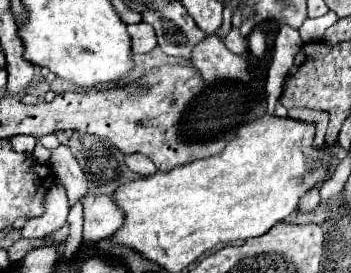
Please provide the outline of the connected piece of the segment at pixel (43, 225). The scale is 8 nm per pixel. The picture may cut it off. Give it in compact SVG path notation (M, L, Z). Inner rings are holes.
M56 181L46 195L46 213L38 219L26 221L26 225L22 227L22 237L48 239L66 223L66 215L68 215L68 197L60 181Z

